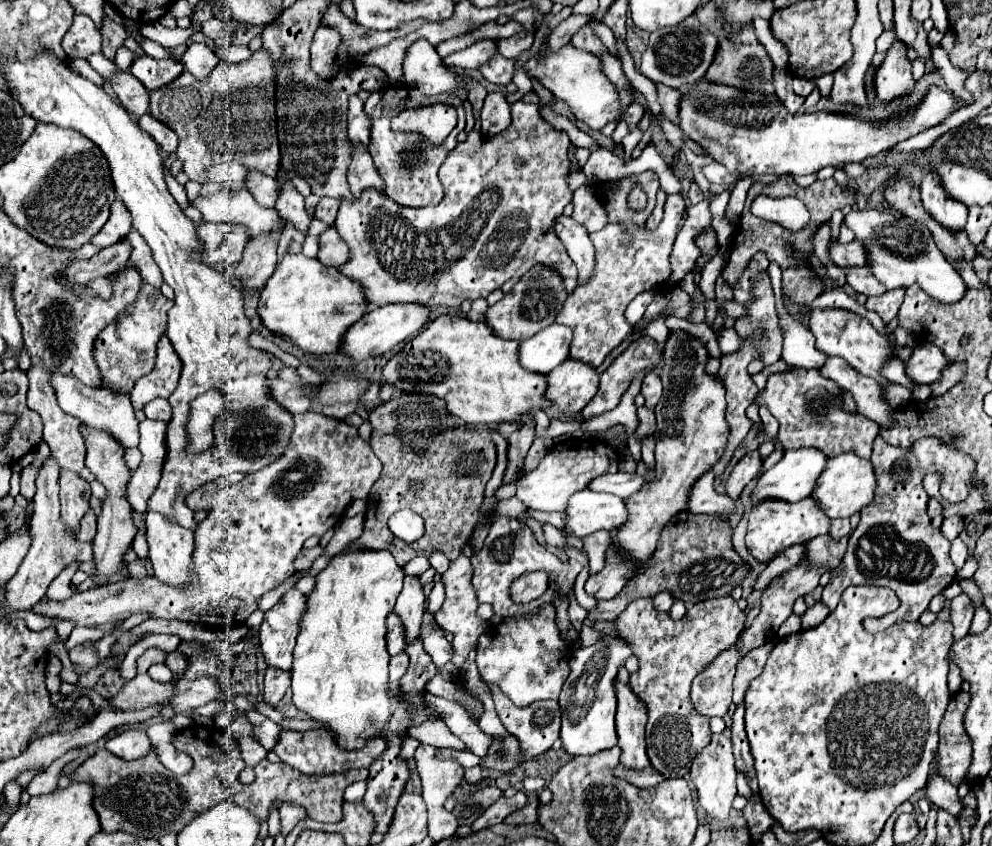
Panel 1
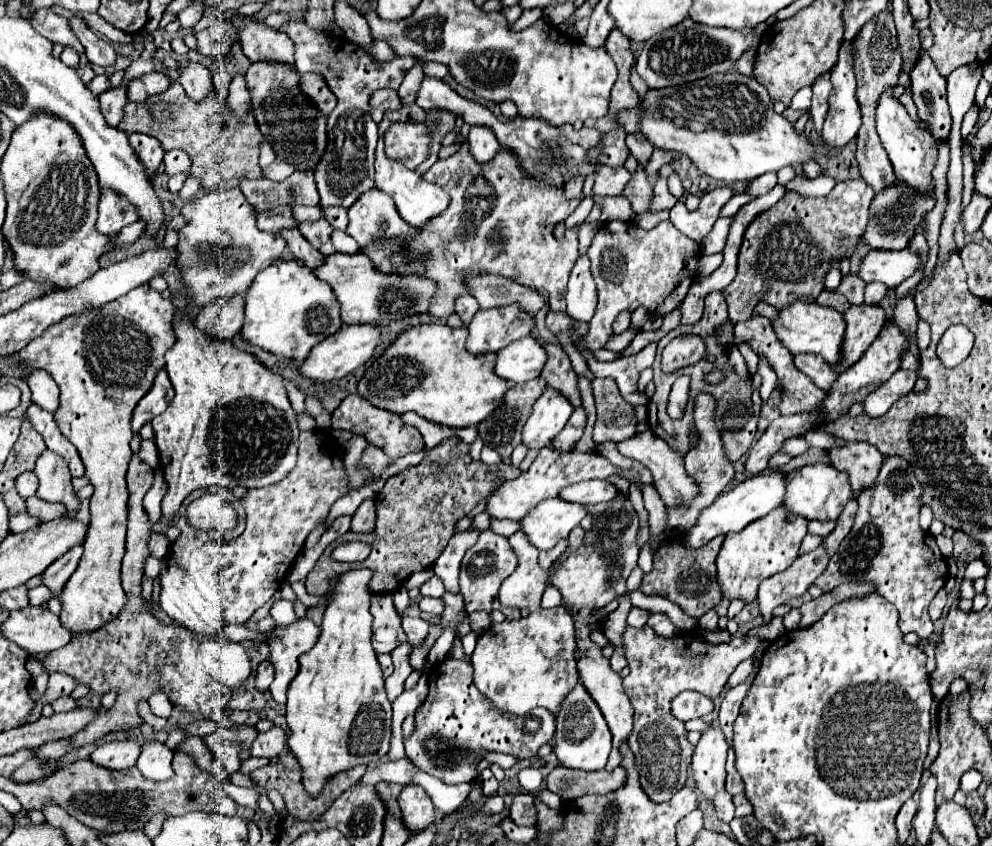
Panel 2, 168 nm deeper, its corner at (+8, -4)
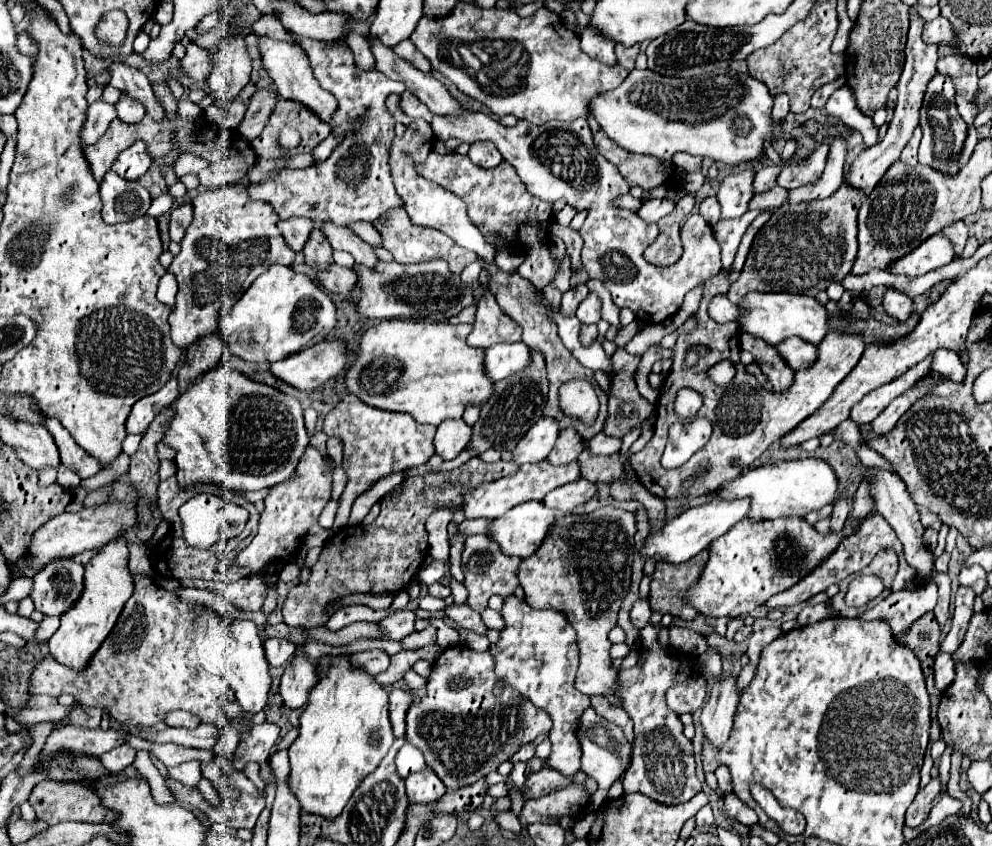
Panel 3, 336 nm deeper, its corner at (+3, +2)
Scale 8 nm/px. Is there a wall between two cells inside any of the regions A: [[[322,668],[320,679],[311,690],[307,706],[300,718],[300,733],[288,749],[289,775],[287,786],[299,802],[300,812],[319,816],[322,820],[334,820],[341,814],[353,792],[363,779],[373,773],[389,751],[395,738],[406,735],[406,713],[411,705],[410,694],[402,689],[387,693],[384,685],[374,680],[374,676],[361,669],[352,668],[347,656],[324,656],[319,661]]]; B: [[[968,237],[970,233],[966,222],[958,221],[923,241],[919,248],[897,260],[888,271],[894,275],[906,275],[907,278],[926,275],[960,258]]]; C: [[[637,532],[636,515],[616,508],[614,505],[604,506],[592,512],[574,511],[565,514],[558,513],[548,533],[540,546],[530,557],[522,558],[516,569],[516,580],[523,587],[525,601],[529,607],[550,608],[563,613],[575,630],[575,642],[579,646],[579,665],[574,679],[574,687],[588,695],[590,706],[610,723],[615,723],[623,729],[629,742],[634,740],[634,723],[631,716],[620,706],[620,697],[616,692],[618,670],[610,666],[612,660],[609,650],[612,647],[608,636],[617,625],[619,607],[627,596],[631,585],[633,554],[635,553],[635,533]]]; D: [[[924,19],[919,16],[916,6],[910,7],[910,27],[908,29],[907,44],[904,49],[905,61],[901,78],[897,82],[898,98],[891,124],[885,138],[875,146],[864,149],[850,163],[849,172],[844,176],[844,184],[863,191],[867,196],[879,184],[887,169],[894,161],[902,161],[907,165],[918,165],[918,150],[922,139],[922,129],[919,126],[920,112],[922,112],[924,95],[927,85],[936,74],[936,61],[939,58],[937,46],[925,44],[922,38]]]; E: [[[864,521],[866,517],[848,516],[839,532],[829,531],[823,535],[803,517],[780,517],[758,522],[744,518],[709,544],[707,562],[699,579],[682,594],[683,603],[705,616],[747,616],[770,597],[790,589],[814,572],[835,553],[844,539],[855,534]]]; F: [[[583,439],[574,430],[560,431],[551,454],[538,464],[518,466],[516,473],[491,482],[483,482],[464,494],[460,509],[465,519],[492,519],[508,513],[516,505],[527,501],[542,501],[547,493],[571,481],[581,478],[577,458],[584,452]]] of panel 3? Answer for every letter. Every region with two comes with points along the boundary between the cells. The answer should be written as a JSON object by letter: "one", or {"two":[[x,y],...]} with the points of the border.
{"A":{"two":[[388,693],[387,716],[395,737]]},"B":{"two":[[941,232],[953,245],[956,257]]},"C":{"two":[[590,698],[595,694],[599,694],[603,695],[610,702],[619,705]]},"D":{"two":[[918,125],[900,152],[900,159]]},"E":"one","F":{"two":[[547,458],[547,461],[552,465],[576,461]]}}

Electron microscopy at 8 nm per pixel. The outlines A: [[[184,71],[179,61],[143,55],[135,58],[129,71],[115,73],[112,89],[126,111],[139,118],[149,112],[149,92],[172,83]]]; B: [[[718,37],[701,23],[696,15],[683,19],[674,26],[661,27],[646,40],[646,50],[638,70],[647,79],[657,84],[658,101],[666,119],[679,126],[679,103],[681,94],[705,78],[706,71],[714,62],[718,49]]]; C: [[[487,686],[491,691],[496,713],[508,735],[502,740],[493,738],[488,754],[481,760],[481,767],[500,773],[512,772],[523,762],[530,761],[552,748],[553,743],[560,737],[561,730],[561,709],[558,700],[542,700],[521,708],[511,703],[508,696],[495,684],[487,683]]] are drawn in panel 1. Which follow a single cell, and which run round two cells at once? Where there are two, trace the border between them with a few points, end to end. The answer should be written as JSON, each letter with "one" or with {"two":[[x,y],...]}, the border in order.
{"A":{"two":[[128,71],[139,80],[149,91]]},"B":{"two":[[657,84],[666,84],[681,93]]},"C":{"two":[[508,734],[511,734],[517,740],[519,746],[518,760],[521,763]]}}

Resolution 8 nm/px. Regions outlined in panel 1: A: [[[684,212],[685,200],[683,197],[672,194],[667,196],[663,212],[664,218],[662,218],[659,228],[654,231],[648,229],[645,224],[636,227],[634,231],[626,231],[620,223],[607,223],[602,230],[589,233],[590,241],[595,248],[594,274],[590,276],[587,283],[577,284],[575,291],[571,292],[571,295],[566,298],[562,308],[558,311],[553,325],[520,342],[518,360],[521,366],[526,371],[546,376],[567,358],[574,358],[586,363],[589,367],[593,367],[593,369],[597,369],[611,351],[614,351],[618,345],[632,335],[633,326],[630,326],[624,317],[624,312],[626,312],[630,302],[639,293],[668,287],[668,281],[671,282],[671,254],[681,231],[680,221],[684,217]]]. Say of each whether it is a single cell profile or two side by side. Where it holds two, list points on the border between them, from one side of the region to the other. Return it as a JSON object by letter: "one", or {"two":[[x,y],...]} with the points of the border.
{"A":{"two":[[554,322],[563,324],[571,331],[569,357]]}}

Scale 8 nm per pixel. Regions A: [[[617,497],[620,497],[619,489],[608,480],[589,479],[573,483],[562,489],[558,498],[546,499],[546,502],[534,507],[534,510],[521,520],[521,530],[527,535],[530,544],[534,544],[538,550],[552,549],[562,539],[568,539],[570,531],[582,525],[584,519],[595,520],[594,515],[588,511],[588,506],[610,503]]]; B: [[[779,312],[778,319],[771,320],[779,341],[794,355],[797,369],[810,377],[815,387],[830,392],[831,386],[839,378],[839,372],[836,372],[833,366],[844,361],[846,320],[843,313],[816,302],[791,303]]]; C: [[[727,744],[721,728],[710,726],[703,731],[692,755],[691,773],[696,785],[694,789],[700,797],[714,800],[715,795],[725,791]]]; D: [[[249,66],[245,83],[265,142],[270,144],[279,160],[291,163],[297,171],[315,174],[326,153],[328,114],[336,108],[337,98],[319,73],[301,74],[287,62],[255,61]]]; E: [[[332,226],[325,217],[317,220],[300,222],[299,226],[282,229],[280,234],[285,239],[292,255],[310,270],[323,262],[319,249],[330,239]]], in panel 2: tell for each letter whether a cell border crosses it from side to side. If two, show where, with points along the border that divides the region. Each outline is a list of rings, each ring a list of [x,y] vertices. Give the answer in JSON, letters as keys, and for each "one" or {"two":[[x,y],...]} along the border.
{"A":{"two":[[558,496],[568,501],[582,502],[587,506]]},"B":{"two":[[794,355],[813,353],[821,356],[832,366]]},"C":"one","D":{"two":[[301,74],[299,77],[300,88],[327,114]]},"E":{"two":[[298,226],[299,232],[318,250]]}}

